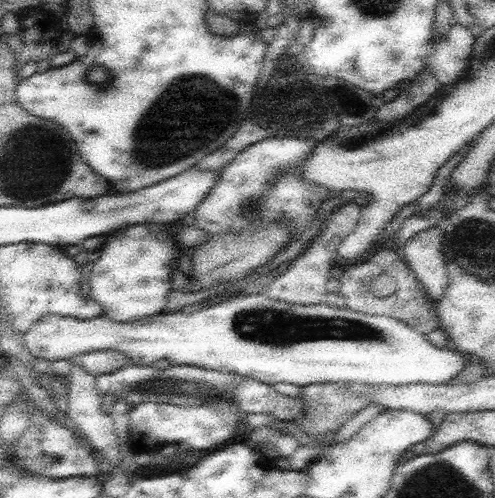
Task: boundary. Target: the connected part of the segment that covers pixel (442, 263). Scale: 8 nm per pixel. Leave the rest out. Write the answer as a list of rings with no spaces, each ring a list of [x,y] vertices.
[[[437,226],[418,233],[401,251],[402,257],[434,302],[442,298],[450,282],[442,242],[443,228]]]

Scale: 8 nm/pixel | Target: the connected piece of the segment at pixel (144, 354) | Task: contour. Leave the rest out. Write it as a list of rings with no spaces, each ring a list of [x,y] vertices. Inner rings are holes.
[[[264,291],[258,294],[250,294],[249,296],[235,295],[232,300],[217,303],[214,301],[210,306],[203,308],[200,312],[195,314],[186,314],[185,312],[176,312],[174,314],[164,313],[156,317],[148,319],[135,320],[134,322],[114,322],[104,315],[99,315],[92,320],[78,320],[70,316],[64,317],[59,315],[46,315],[42,317],[28,332],[23,334],[27,351],[37,358],[42,357],[48,362],[54,360],[66,360],[72,357],[81,357],[88,354],[88,352],[96,352],[98,350],[117,350],[124,353],[130,360],[132,365],[135,366],[151,366],[155,365],[159,360],[170,360],[172,367],[188,365],[190,367],[203,367],[209,370],[218,370],[225,372],[237,373],[239,375],[250,377],[260,383],[276,386],[282,382],[287,384],[296,384],[297,386],[310,386],[316,382],[342,382],[342,384],[364,383],[366,385],[412,385],[412,384],[448,384],[454,380],[456,376],[460,376],[471,360],[462,354],[453,345],[446,345],[445,347],[436,347],[430,343],[428,337],[422,334],[417,328],[412,328],[403,320],[396,320],[386,316],[371,316],[363,314],[362,312],[354,311],[350,308],[336,308],[336,306],[328,306],[328,304],[310,304],[310,306],[302,306],[302,304],[286,304],[280,300],[272,300]]]

